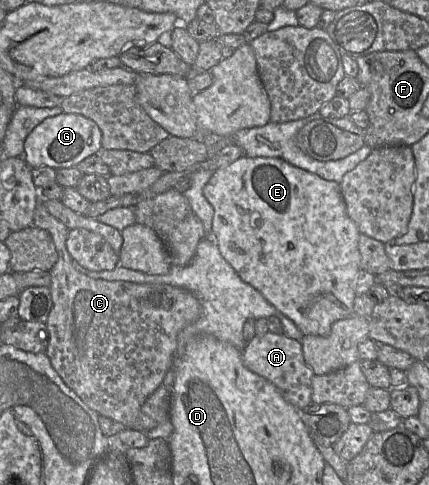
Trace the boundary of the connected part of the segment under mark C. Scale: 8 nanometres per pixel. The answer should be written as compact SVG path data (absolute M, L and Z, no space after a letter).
M41 200L35 209L33 226L50 234L58 254L58 260L50 270L49 289L53 306L45 323L49 332L45 353L64 383L90 409L122 423L126 429L133 429L146 399L161 386L166 374L172 371L178 334L198 320L201 305L195 295L186 289L170 285L98 280L78 272L66 247L69 229L47 211Z

